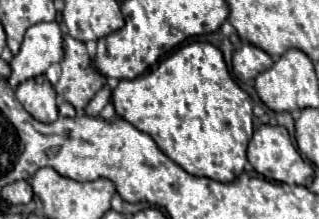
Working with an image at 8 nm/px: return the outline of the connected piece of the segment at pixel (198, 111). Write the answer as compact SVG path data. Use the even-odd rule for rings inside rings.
M189 42L161 60L155 70L149 70L135 80L121 80L111 94L111 102L123 120L141 132L147 132L159 144L159 148L171 156L171 160L193 176L231 182L235 176L243 174L247 164L247 146L253 136L253 102L249 94L235 84L225 66L221 50L213 44Z

